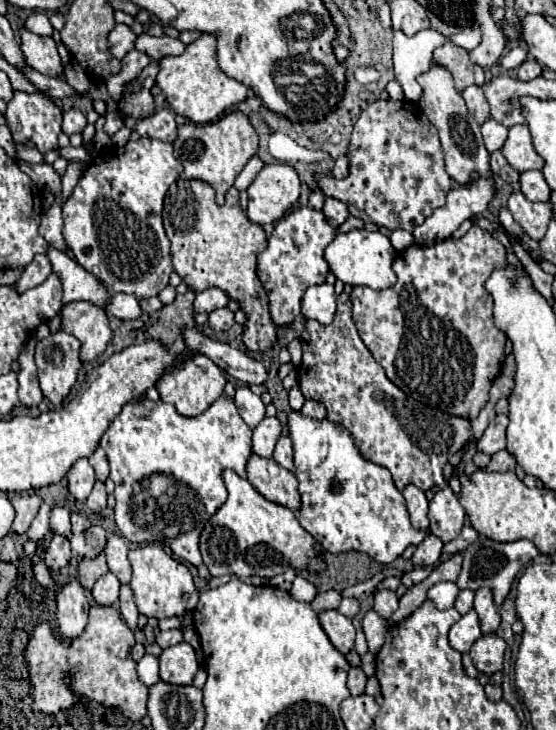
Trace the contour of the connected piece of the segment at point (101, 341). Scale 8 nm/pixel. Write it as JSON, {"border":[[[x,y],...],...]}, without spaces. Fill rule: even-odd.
{"border":[[[74,301],[62,307],[62,331],[74,335],[82,343],[82,361],[96,361],[112,339],[104,307],[88,301]]]}

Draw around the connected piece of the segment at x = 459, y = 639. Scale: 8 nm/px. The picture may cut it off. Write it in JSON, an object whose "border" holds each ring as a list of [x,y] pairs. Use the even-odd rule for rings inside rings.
{"border":[[[468,611],[466,615],[460,617],[460,621],[456,621],[452,627],[450,627],[450,647],[460,651],[460,653],[466,653],[470,651],[472,643],[482,637],[480,633],[480,623],[478,623],[478,615],[476,611]]]}

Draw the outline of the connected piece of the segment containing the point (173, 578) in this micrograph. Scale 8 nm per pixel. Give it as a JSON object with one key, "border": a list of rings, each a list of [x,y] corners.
{"border":[[[146,545],[146,547],[136,547],[130,549],[128,559],[132,563],[132,593],[134,593],[134,603],[140,613],[146,617],[176,617],[184,611],[192,611],[198,603],[198,591],[192,583],[192,573],[188,571],[186,565],[174,561],[162,547],[158,545]]]}

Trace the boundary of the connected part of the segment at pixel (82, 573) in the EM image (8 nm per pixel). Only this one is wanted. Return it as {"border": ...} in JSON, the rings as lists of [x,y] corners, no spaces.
{"border":[[[104,551],[98,557],[94,557],[94,559],[84,557],[80,561],[80,565],[78,565],[78,581],[82,583],[82,587],[92,589],[92,585],[96,583],[96,579],[102,577],[106,571],[108,571],[108,565],[106,565]]]}

